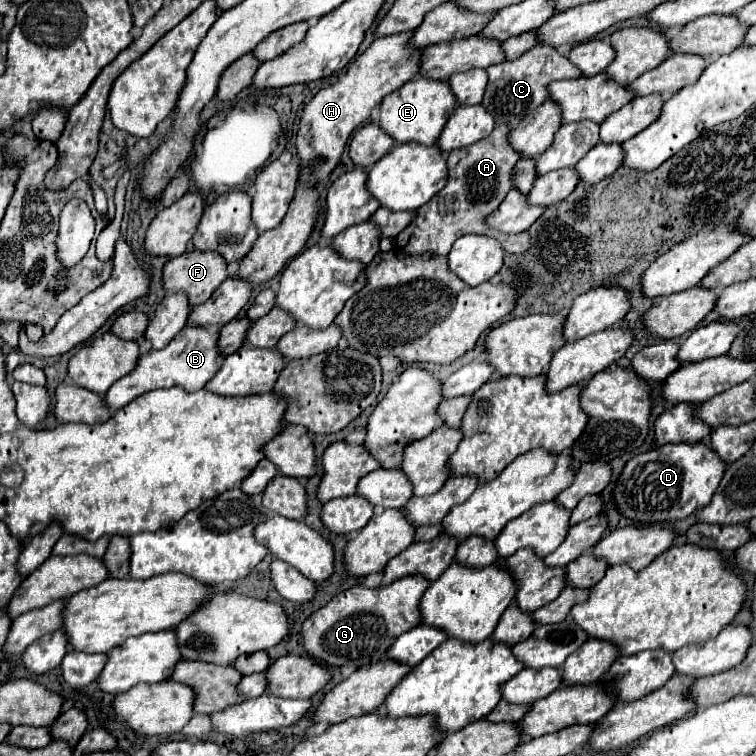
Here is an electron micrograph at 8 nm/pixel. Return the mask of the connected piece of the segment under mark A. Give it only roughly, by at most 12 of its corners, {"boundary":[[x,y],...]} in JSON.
{"boundary":[[509,125],[453,149],[447,187],[397,237],[407,253],[447,255],[479,233],[507,253],[527,233],[487,227],[521,155]]}

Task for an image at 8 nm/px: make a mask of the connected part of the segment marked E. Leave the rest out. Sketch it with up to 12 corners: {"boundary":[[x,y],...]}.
{"boundary":[[415,77],[383,99],[397,143],[437,143],[457,99],[449,81]]}

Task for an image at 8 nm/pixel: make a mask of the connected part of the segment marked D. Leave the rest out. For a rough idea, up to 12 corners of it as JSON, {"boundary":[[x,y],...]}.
{"boundary":[[705,443],[633,457],[613,491],[637,525],[705,507],[725,463]]}

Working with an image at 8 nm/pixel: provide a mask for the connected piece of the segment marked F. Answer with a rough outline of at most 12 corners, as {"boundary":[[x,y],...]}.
{"boundary":[[213,251],[167,261],[163,287],[201,305],[227,277]]}

